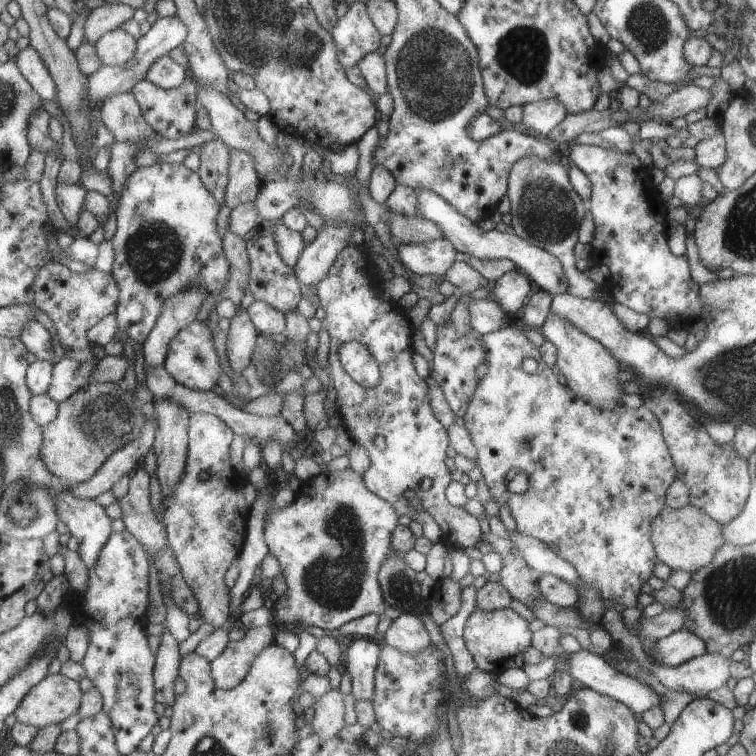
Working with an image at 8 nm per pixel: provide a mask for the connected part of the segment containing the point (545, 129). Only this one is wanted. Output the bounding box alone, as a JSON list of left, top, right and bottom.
[521,100,568,139]

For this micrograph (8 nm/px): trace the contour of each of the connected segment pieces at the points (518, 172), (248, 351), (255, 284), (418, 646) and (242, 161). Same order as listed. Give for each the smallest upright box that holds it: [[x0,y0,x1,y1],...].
[[507,155,608,299],[228,308,261,372],[246,220,304,314],[383,613,432,654],[226,149,264,209]]

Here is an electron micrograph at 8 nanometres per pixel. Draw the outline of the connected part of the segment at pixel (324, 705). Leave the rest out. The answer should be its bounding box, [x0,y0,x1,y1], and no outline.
[312,689,346,740]

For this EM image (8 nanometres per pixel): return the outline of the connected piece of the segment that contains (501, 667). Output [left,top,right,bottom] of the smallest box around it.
[464,608,532,674]

